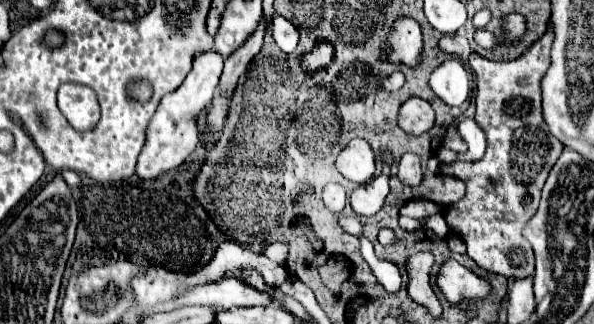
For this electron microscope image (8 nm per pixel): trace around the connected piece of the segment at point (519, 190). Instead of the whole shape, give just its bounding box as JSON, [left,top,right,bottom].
[440,25,564,279]

